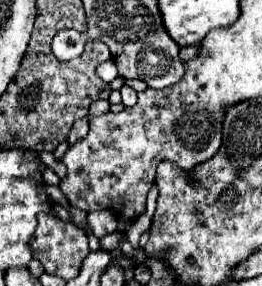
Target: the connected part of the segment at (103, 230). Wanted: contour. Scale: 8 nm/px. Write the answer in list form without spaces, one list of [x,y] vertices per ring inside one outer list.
[[[93,211],[87,215],[87,223],[95,237],[105,237],[117,231],[117,217],[113,211]]]

